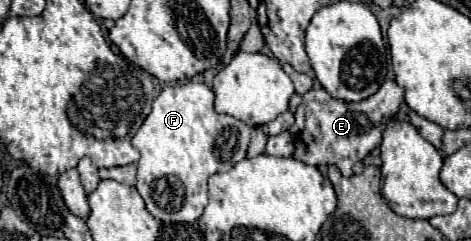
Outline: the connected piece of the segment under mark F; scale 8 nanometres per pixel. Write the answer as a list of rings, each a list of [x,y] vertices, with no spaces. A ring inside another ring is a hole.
[[[205,83],[167,85],[133,137],[133,147],[141,151],[135,187],[147,211],[163,223],[195,223],[207,205],[207,179],[247,157],[251,127],[215,113],[213,101],[215,93]]]

